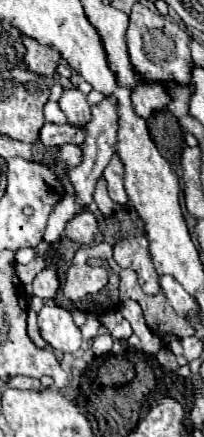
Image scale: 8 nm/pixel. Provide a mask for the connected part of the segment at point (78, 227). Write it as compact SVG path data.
M82 211L80 215L72 217L68 223L66 223L66 229L64 229L64 235L76 243L82 243L82 245L90 245L94 243L96 235L98 235L98 221L94 217L92 211Z

